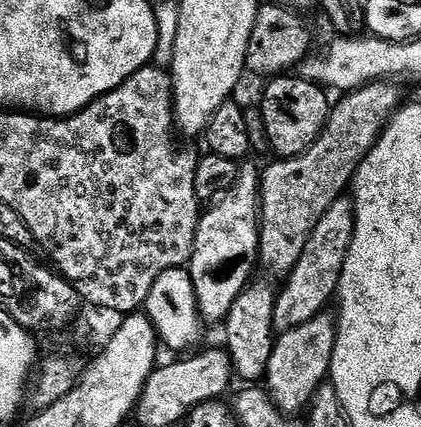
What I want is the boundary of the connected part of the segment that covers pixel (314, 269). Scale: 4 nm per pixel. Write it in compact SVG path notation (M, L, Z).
M340 199L316 223L296 267L285 278L286 286L277 290L274 299L273 328L278 331L295 329L317 316L326 303L337 294L338 280L346 262L346 252L354 238L354 212L349 200Z

